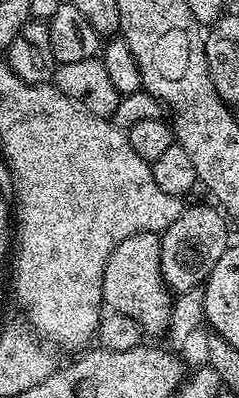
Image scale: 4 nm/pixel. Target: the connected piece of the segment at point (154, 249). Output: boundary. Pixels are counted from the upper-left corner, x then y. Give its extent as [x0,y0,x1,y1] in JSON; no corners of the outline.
[102,231,174,336]

